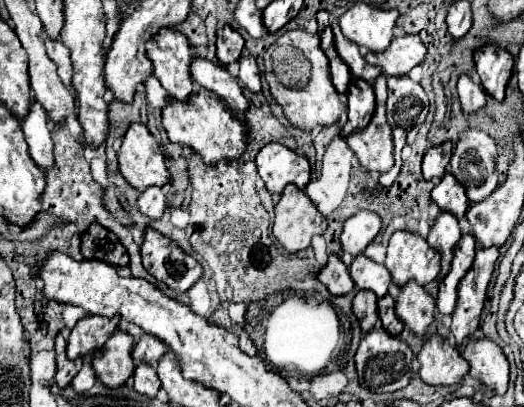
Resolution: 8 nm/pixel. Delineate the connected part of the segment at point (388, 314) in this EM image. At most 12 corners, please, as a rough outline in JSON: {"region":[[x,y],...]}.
{"region":[[394,299],[378,301],[378,315],[386,333],[402,333],[404,325],[394,313]]}

